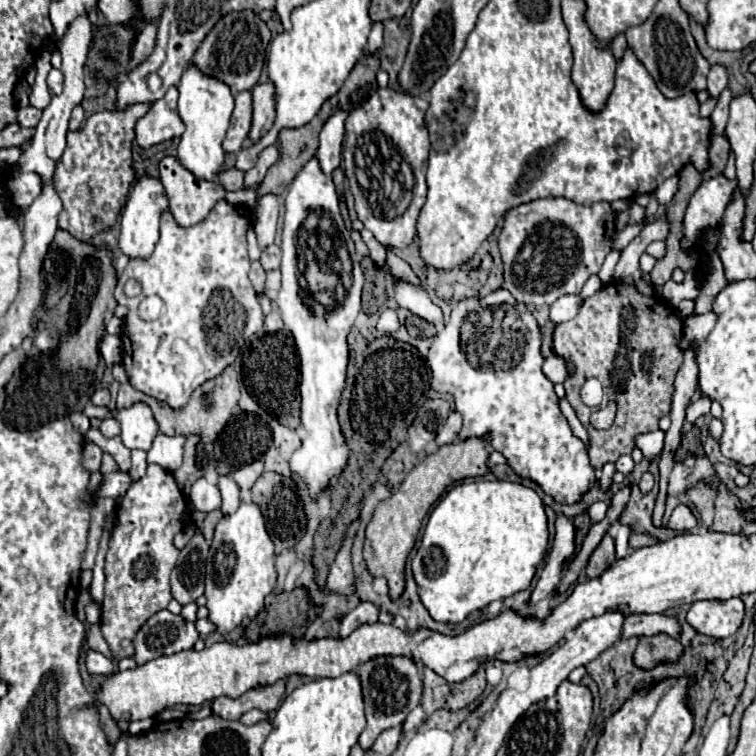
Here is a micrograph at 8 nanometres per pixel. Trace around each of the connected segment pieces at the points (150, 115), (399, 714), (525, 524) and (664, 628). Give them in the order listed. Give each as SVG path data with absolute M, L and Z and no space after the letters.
M169 88L163 98L155 100L149 112L135 126L137 142L141 148L179 138L181 132L185 132L185 124L181 124L181 118L177 116L175 88Z
M381 656L373 658L359 666L359 678L363 686L363 698L365 698L365 716L367 716L367 728L359 736L359 746L363 750L369 750L375 742L375 738L393 726L399 726L405 722L409 710L413 710L421 700L423 684L417 674L417 666L405 658L405 656Z
M467 479L465 482L459 482L433 508L433 512L429 516L429 522L425 526L425 532L423 532L423 542L421 542L421 550L419 550L421 556L413 558L413 576L415 576L415 582L419 586L419 598L421 598L423 606L427 608L427 612L431 614L433 620L437 620L437 622L463 622L471 612L483 610L489 602L493 602L493 600L505 600L507 596L513 596L513 594L517 594L521 590L527 590L531 586L531 580L533 580L539 564L545 558L547 546L549 546L547 516L545 516L545 510L543 510L543 502L535 494L535 490L531 490L531 488L523 486L523 484L503 482L503 480Z
M631 614L625 618L621 640L631 636L653 636L659 632L667 632L669 636L677 638L679 622L665 614Z

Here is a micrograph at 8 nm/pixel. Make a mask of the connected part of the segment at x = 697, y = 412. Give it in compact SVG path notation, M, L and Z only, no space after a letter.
M703 396L701 400L689 404L689 408L687 408L687 416L685 416L685 422L687 422L687 424L693 424L699 416L709 414L709 408L711 408L711 400L709 400L707 396Z

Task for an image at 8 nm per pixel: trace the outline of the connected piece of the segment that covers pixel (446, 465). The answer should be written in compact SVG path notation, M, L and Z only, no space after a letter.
M481 436L469 440L455 440L451 444L441 446L435 454L429 454L421 464L417 464L403 480L399 490L389 498L383 500L375 512L371 522L367 524L367 538L365 538L365 562L371 576L387 576L389 582L389 596L395 600L401 596L405 588L405 562L407 556L417 540L419 528L431 506L439 500L447 486L457 480L483 476L489 472L489 440L481 440Z

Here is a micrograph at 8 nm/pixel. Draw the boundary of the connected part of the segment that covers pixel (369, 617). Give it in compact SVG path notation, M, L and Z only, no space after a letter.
M361 602L359 606L355 606L349 614L341 618L341 636L343 638L349 636L361 624L377 622L377 616L379 616L379 608L373 602Z

